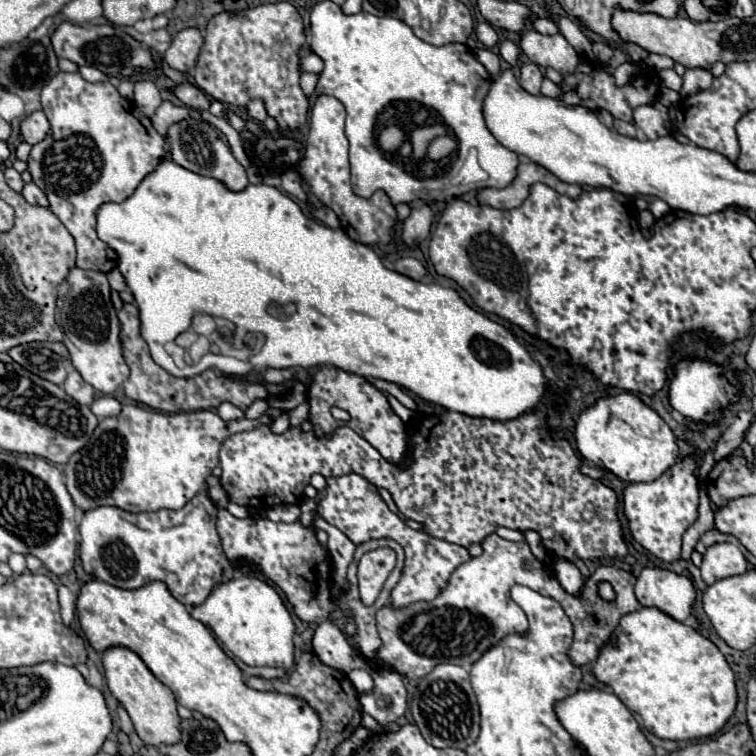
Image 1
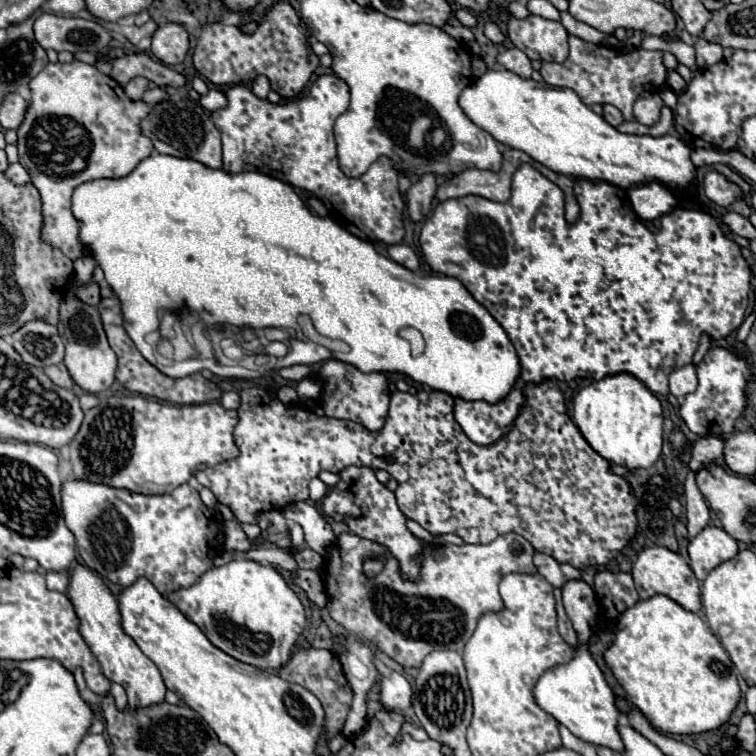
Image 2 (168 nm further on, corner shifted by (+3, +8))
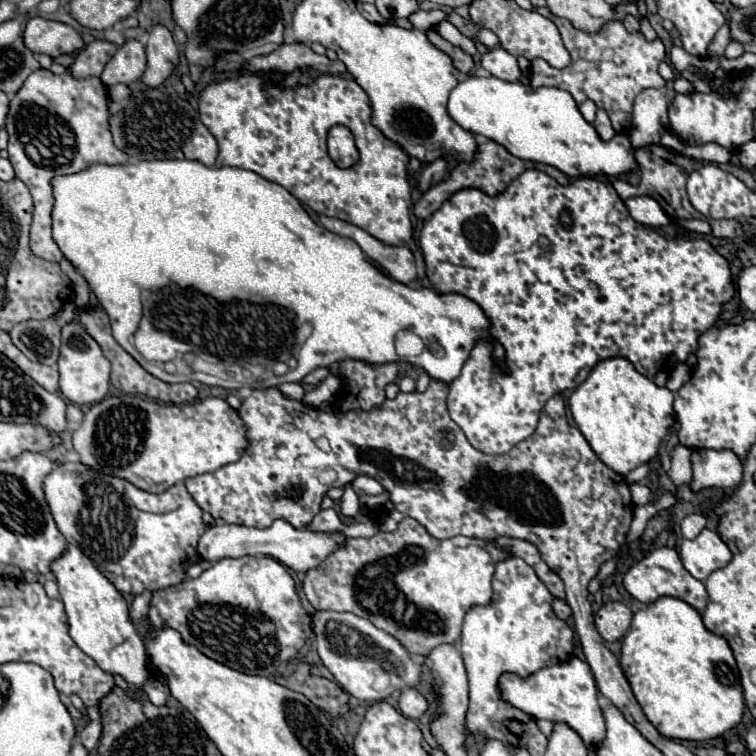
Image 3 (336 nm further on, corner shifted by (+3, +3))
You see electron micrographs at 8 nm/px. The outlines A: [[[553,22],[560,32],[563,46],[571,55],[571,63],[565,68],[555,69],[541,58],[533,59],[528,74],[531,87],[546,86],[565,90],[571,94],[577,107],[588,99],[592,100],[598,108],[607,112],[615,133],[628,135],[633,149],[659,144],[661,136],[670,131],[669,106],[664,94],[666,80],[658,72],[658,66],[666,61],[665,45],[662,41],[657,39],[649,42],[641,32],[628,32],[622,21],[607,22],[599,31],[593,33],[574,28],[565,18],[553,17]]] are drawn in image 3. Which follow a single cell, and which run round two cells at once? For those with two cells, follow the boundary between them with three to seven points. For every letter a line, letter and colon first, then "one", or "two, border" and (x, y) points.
A: two, border (663, 91), (648, 87), (634, 98), (628, 134)

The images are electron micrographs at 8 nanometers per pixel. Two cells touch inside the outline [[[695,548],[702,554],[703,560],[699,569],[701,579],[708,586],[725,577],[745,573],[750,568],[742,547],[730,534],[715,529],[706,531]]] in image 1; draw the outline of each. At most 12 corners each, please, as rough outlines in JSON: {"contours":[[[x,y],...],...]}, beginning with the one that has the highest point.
{"contours":[[[718,530],[703,533],[695,546],[701,554],[713,543],[735,541]],[[736,541],[713,543],[699,564],[708,586],[750,568]]]}

